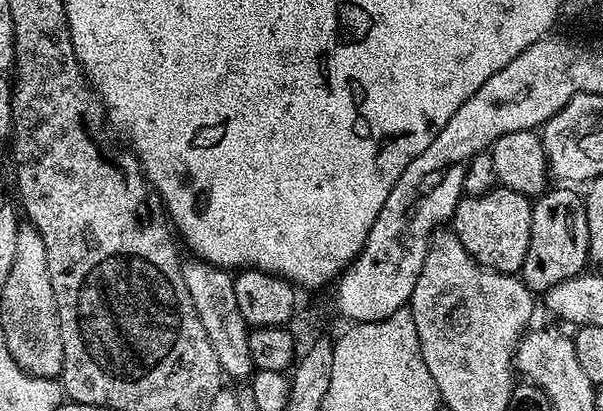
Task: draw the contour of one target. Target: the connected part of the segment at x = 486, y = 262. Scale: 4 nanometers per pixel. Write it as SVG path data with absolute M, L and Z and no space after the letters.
M502 188L490 190L476 198L464 196L455 209L453 232L485 268L518 275L525 264L525 252L529 252L532 205L528 195Z

